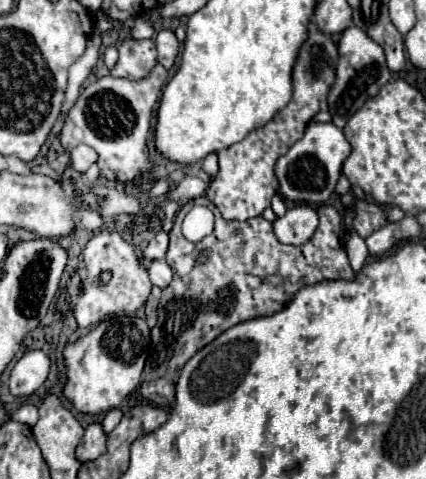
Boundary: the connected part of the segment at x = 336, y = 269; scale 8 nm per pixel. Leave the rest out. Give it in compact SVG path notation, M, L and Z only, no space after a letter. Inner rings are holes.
M206 196L190 200L178 210L174 226L170 230L170 248L164 258L174 272L174 280L168 288L162 290L158 324L152 328L154 358L146 360L142 374L140 392L144 398L156 406L168 408L174 398L174 384L180 376L180 368L218 334L226 332L234 324L280 312L304 286L318 284L322 280L354 280L344 244L340 242L342 218L338 210L324 204L318 208L318 216L320 226L314 236L296 248L280 244L272 232L272 224L262 216L250 218L246 222L224 220L218 208ZM196 204L208 206L214 212L216 226L212 234L214 238L206 236L198 244L192 244L182 236L180 224L186 212ZM250 272L258 276L248 276ZM262 274L272 276L262 278Z

